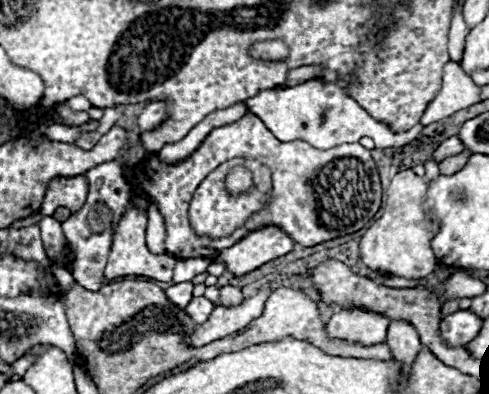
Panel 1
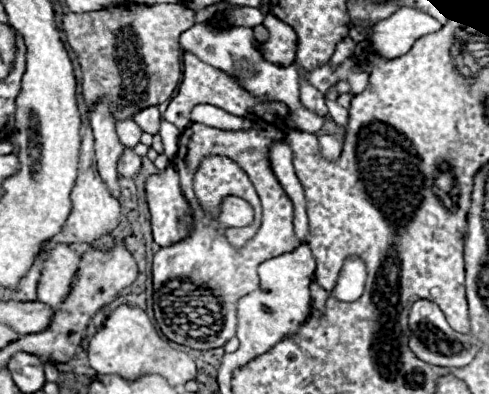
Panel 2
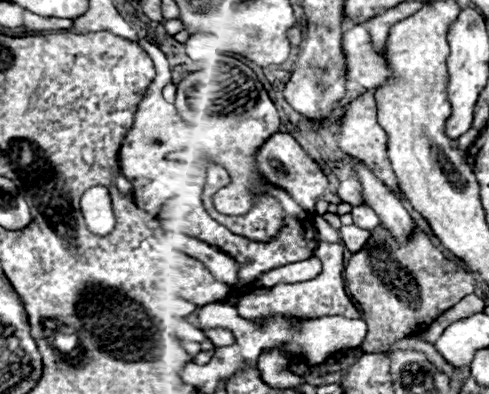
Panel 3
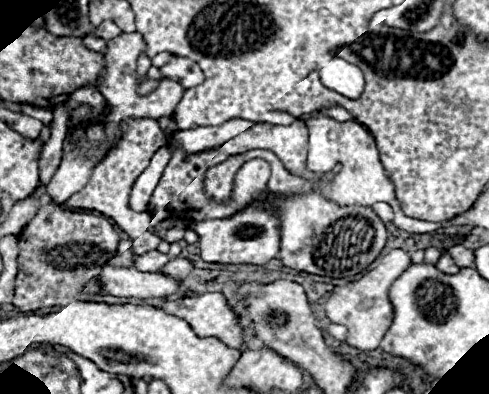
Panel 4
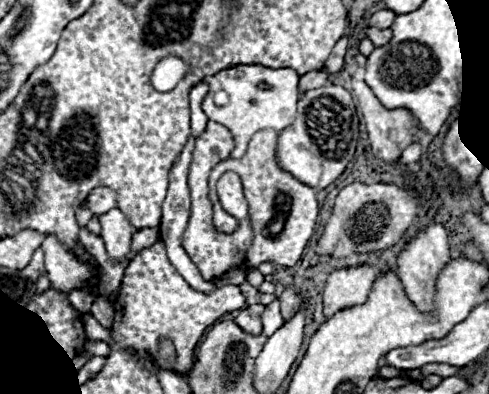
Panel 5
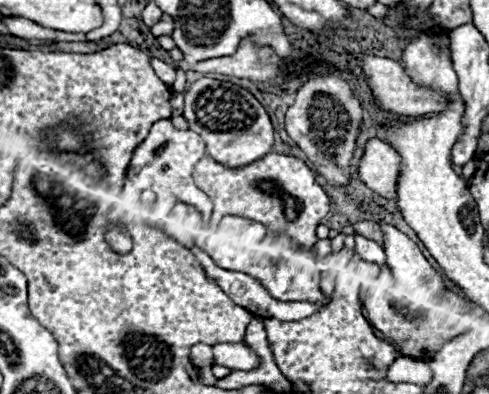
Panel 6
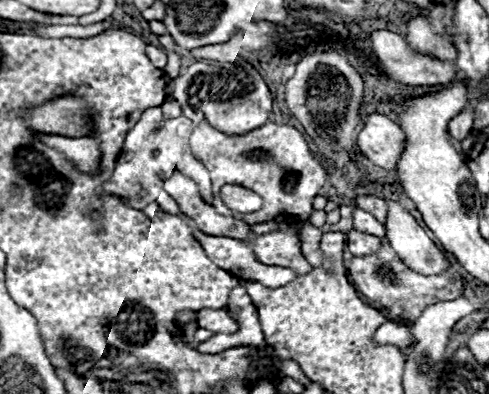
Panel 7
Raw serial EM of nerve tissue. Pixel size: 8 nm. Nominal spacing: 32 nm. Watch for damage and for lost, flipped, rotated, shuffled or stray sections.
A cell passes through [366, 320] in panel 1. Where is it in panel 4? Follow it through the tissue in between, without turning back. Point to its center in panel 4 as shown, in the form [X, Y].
[262, 370]

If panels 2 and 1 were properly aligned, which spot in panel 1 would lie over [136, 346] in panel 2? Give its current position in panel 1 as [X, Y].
[398, 235]

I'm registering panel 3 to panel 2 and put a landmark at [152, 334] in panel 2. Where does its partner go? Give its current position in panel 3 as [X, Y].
[244, 53]

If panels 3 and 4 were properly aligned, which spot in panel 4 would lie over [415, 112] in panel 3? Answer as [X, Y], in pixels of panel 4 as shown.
[197, 370]

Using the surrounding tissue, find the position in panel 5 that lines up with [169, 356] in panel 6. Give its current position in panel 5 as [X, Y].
[85, 171]

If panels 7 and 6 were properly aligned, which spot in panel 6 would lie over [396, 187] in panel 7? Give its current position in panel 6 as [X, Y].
[398, 215]

